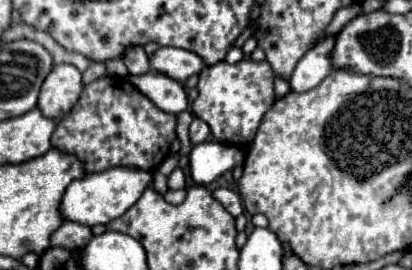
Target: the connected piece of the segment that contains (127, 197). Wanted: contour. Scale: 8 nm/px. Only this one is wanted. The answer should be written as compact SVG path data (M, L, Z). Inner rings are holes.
M113 167L101 173L87 173L83 179L77 183L71 183L65 191L65 197L61 201L61 215L67 221L77 221L83 225L109 225L113 219L121 217L127 209L131 209L141 193L151 185L153 173L143 171L143 169L133 169L133 167Z

